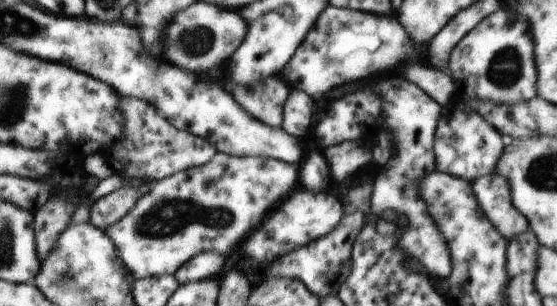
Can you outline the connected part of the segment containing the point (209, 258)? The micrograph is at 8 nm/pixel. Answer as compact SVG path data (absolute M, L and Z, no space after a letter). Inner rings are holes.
M203 252L184 263L175 273L180 285L211 280L221 271L223 257L217 252Z

